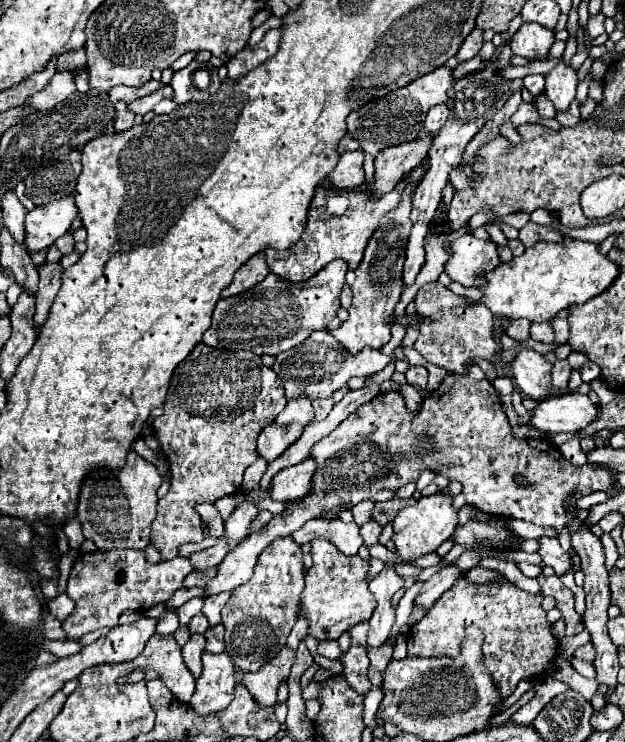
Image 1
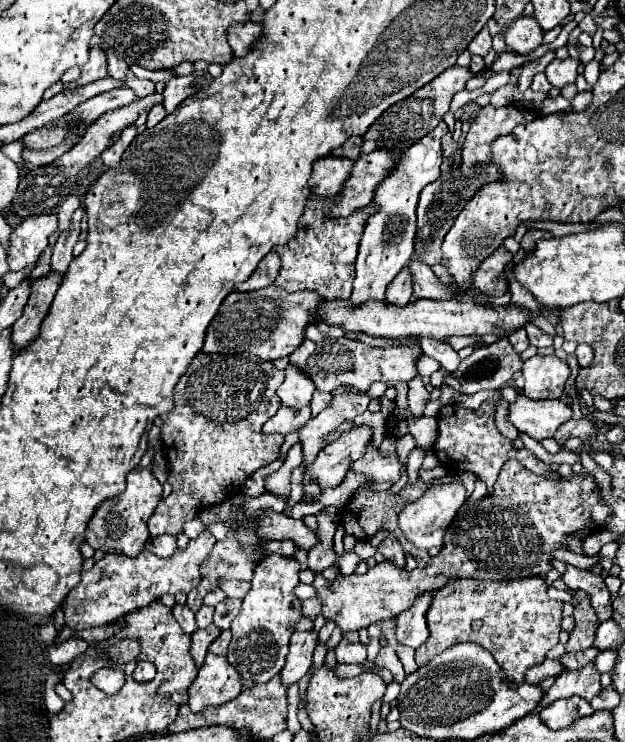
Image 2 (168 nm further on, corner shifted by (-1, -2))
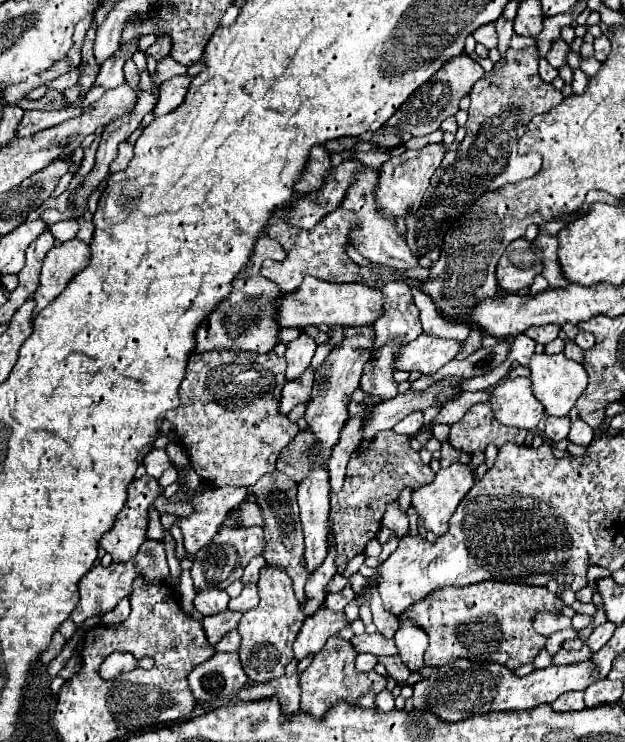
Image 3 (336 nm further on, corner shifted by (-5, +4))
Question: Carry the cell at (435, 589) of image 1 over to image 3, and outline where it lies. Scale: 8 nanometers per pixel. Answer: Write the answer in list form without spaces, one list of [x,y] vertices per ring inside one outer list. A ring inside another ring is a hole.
[[[403,619],[393,639],[399,649],[399,657],[411,671],[423,665],[423,653],[427,649],[429,637],[423,633],[423,629],[419,629],[419,625],[415,625],[411,619]]]

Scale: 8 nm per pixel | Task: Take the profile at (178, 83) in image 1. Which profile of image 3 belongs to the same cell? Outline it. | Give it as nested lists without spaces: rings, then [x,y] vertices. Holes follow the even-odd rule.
[[[179,75],[179,77],[171,77],[171,79],[163,81],[161,91],[159,91],[159,101],[153,109],[155,115],[165,115],[165,113],[177,109],[185,99],[185,93],[187,93],[191,81],[193,81],[191,75]]]

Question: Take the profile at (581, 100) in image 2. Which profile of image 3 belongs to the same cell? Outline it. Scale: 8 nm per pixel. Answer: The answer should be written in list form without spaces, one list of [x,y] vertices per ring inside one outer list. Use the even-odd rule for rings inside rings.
[[[581,69],[573,71],[573,83],[571,83],[573,93],[583,93],[587,89],[587,85],[589,85],[589,77]]]

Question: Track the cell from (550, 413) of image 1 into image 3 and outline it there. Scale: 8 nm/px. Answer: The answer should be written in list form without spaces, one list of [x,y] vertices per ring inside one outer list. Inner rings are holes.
[[[503,379],[491,395],[495,419],[503,425],[533,429],[545,417],[543,403],[537,401],[531,389],[531,379]]]

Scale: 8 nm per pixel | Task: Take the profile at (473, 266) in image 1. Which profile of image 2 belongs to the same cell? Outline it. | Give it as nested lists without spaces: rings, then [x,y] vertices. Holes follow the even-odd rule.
[[[499,247],[499,251],[495,251],[495,255],[485,259],[481,263],[479,271],[475,271],[475,277],[473,277],[475,289],[479,289],[481,293],[491,295],[491,297],[505,295],[509,291],[505,269],[511,263],[511,259],[513,259],[513,255],[505,247]]]

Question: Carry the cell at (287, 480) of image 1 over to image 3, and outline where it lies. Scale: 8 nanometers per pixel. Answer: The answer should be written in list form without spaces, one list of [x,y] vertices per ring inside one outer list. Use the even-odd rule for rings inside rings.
[[[461,379],[437,381],[427,391],[403,393],[403,395],[397,395],[393,399],[379,403],[379,405],[373,405],[369,415],[363,419],[363,425],[361,425],[363,437],[361,437],[361,443],[357,447],[357,455],[363,453],[363,449],[367,449],[367,445],[371,445],[371,437],[375,437],[375,433],[385,431],[385,429],[393,429],[393,425],[399,423],[401,419],[405,419],[411,411],[417,411],[417,409],[423,411],[429,405],[437,405],[437,401],[445,403],[447,397],[453,397],[455,393],[459,393],[457,389],[453,389],[453,385],[459,381]]]

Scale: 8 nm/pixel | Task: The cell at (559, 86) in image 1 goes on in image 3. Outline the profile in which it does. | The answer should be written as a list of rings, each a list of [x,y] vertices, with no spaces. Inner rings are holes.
[[[557,39],[545,59],[551,63],[551,67],[561,69],[561,67],[567,63],[567,55],[569,55],[569,53],[571,53],[571,47],[569,47],[563,39]]]

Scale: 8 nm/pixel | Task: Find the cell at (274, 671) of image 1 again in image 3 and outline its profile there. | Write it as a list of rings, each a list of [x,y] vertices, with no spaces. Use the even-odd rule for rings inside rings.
[[[329,609],[315,611],[311,617],[305,619],[301,631],[297,633],[297,639],[293,643],[295,659],[301,661],[307,655],[319,653],[319,649],[323,649],[327,639],[347,625],[349,623],[347,623],[343,613],[333,613]]]

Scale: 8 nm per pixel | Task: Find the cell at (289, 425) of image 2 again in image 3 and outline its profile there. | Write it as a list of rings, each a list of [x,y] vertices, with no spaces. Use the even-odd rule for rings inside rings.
[[[307,369],[301,379],[287,381],[285,387],[283,387],[281,403],[279,403],[279,413],[287,415],[299,403],[309,403],[311,401],[311,389],[313,389],[313,373],[311,373],[311,369]]]

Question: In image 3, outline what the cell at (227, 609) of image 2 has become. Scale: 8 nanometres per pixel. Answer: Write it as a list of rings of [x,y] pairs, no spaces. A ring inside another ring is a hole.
[[[255,585],[243,587],[241,595],[229,601],[229,609],[231,611],[239,611],[239,613],[245,613],[245,611],[257,607],[257,605],[259,605],[259,595],[257,595],[257,587]]]

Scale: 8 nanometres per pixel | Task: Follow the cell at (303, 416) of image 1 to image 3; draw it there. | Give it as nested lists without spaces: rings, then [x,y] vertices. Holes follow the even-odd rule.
[[[301,333],[299,339],[291,341],[287,345],[287,353],[285,353],[285,359],[287,359],[287,381],[293,381],[293,379],[299,379],[307,367],[311,365],[311,359],[315,355],[315,341],[311,337],[307,337],[305,333]]]

